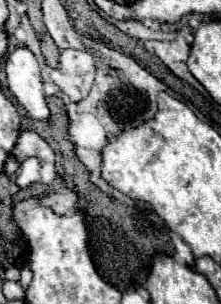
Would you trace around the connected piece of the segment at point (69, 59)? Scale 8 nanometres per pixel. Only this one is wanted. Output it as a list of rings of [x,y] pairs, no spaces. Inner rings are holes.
[[[63,50],[59,68],[51,70],[51,80],[73,102],[87,98],[95,80],[95,56],[87,50]]]

